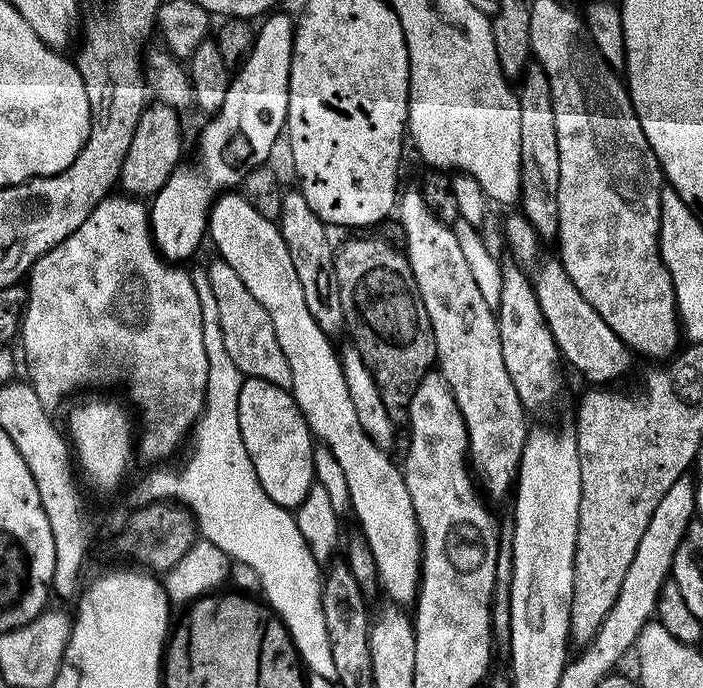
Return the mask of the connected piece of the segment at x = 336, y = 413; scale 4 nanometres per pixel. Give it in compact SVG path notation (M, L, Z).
M228 190L217 195L212 211L208 214L207 235L210 244L217 248L219 259L225 260L238 278L242 278L246 290L262 302L262 310L270 314L270 322L274 322L274 334L278 338L278 346L282 346L282 354L286 354L286 362L290 362L290 374L292 375L291 393L296 399L297 406L308 423L308 429L313 437L323 447L334 454L334 462L342 466L342 474L346 478L346 486L350 486L350 512L360 523L359 531L364 534L370 550L373 551L374 562L377 563L379 587L388 595L391 603L408 606L416 599L416 593L420 586L420 554L422 545L420 542L420 527L414 514L414 506L410 502L410 490L406 490L403 471L392 465L389 453L379 448L376 443L362 430L358 423L358 413L354 410L354 402L350 402L350 390L346 390L346 378L342 374L340 357L337 349L332 349L333 341L323 332L322 328L314 322L309 307L305 303L305 295L302 294L301 283L298 282L297 271L290 260L290 252L283 234L280 233L277 221L267 220L250 202L246 202L243 194Z

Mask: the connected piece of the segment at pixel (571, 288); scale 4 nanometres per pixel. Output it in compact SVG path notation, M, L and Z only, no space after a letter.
M559 259L544 261L532 274L535 296L538 298L539 309L547 322L551 336L555 340L556 348L561 357L592 386L606 386L618 379L630 366L631 349L621 342L610 326L585 298L570 276L561 266Z

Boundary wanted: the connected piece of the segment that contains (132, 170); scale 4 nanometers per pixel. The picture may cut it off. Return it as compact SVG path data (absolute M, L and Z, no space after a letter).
M152 102L145 107L144 113L138 118L130 150L126 150L126 158L122 162L120 171L118 184L127 195L151 198L158 190L162 190L164 183L172 177L173 172L177 171L181 163L179 162L180 116L181 113L168 104Z

